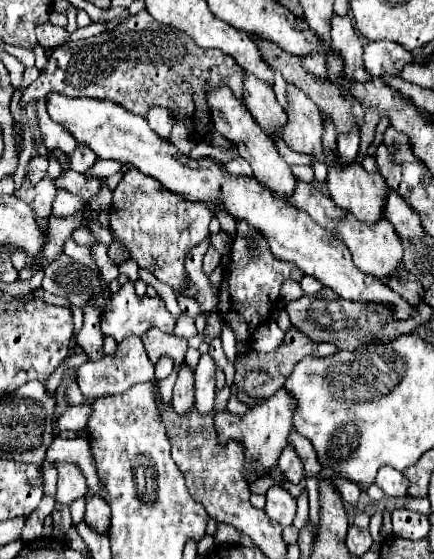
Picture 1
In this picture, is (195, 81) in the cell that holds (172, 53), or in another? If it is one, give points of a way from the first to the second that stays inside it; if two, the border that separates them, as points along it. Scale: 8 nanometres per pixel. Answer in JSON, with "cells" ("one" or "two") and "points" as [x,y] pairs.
{"cells":"one","points":[[181,70]]}

